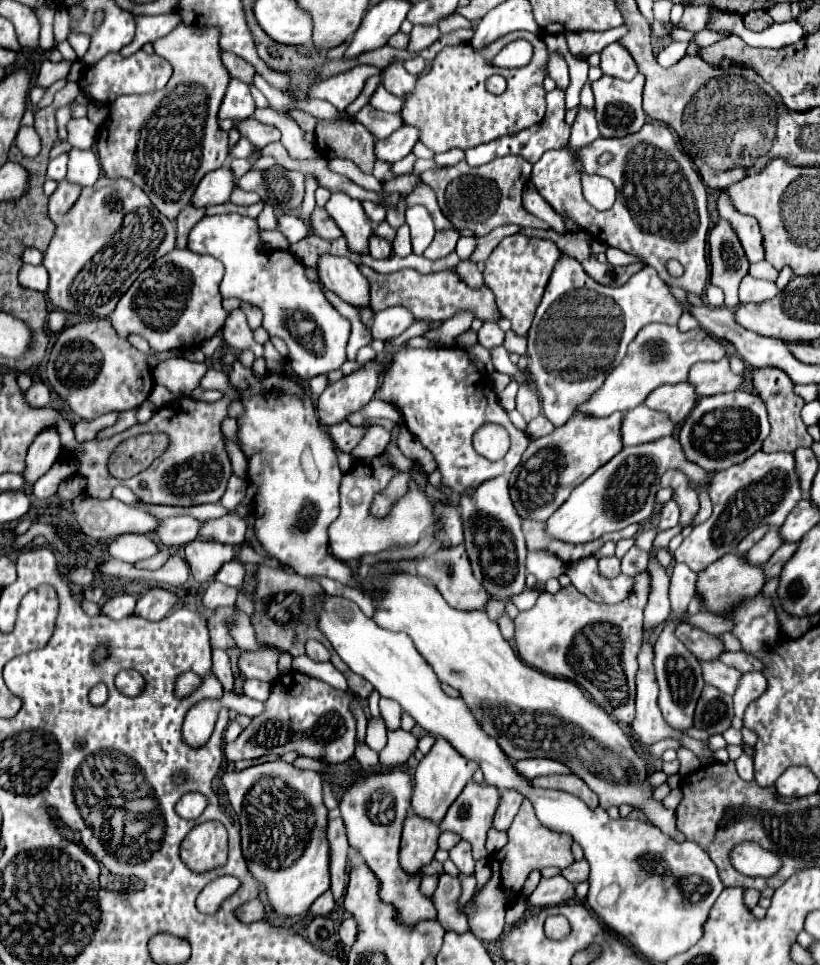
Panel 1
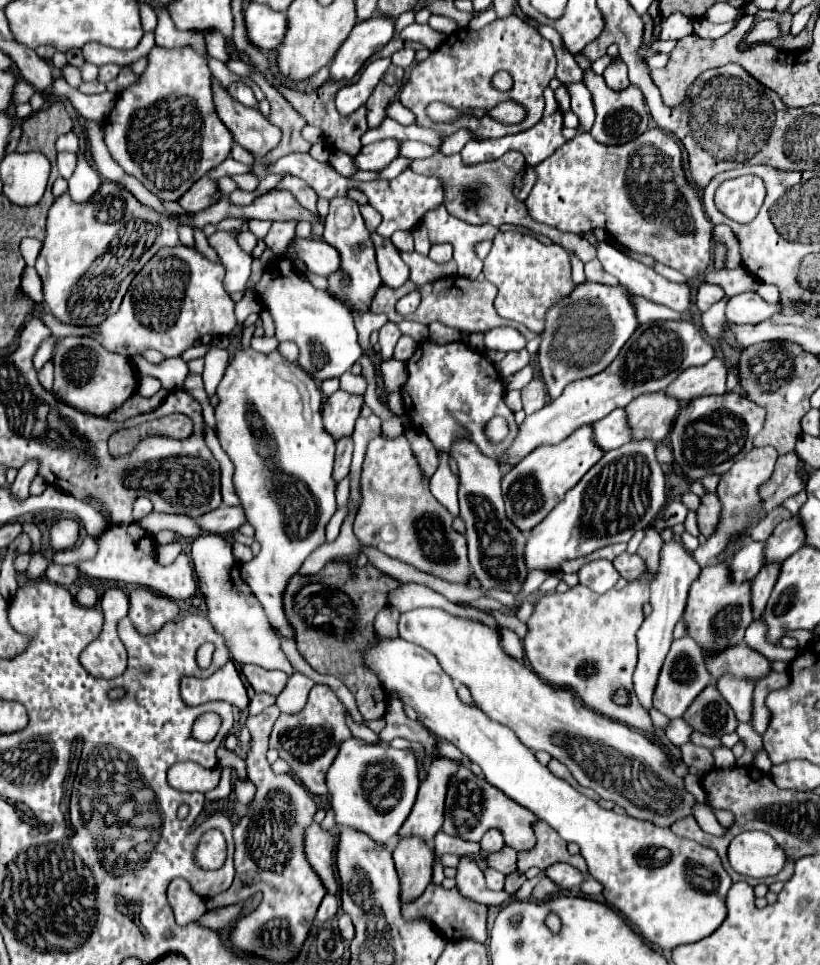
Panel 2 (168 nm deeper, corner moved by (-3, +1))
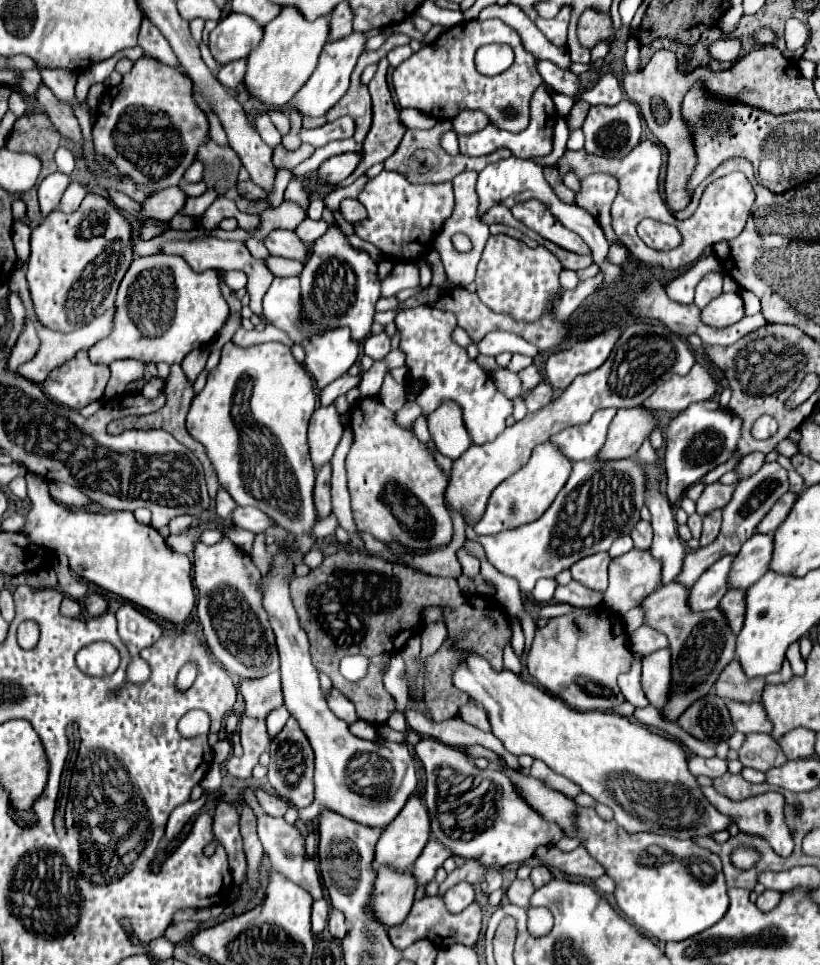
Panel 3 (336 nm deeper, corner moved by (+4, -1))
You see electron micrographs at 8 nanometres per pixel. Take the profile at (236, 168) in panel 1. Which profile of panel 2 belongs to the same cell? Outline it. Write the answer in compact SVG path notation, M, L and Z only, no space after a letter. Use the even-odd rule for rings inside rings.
M227 157L223 161L223 165L211 169L211 173L207 173L209 177L213 179L221 179L221 177L231 177L231 175L239 175L239 173L247 173L249 171L249 165L243 165L239 161L235 161L233 157Z

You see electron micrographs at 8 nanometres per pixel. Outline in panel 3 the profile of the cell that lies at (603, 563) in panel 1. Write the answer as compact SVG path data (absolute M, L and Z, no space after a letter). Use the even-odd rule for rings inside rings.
M634 547L632 551L612 559L612 563L610 563L610 585L604 593L602 605L604 605L604 609L622 617L628 609L640 605L658 585L660 585L660 559L650 555L650 549L644 551L644 549Z

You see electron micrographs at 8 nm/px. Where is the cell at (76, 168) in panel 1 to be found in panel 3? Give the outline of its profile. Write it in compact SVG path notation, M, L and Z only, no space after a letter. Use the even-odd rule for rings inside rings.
M70 183L68 189L64 191L62 195L62 201L60 201L60 211L64 213L72 213L80 207L82 199L86 197L86 189L80 185L80 183Z

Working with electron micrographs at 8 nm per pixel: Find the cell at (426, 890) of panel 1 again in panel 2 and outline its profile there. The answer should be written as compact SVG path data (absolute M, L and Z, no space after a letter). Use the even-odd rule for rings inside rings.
M429 883L427 889L423 891L421 897L415 901L407 901L401 905L403 917L407 919L427 919L431 921L445 939L457 941L463 937L471 937L475 941L485 941L487 939L487 907L481 903L475 903L459 893L459 889L443 889L441 885Z

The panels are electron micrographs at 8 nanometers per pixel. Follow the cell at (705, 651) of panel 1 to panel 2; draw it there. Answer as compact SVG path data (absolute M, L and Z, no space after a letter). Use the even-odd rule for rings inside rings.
M745 643L731 645L731 649L723 649L723 653L707 655L705 661L707 661L707 671L713 675L713 681L717 681L723 673L749 677L755 681L771 671L769 661L757 651L749 649Z

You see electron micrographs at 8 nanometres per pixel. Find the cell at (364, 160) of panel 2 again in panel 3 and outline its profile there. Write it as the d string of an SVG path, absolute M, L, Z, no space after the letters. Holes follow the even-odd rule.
M342 153L342 155L334 155L328 157L318 169L318 181L328 183L328 185L338 185L340 181L344 181L358 165L360 161L360 153Z

